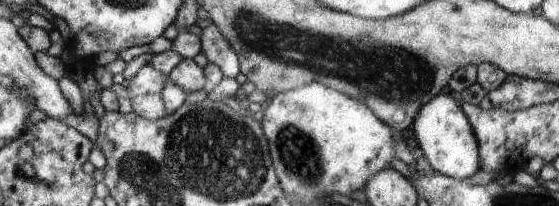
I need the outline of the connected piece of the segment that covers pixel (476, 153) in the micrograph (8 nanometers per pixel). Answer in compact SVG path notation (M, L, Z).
M439 94L437 98L433 98L428 105L425 105L408 134L411 143L421 148L436 174L453 177L456 180L469 179L483 170L480 143L477 142L472 122L464 114L463 108L459 108L459 104L449 94Z

